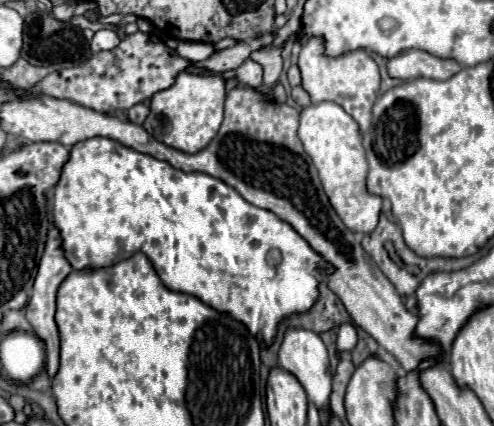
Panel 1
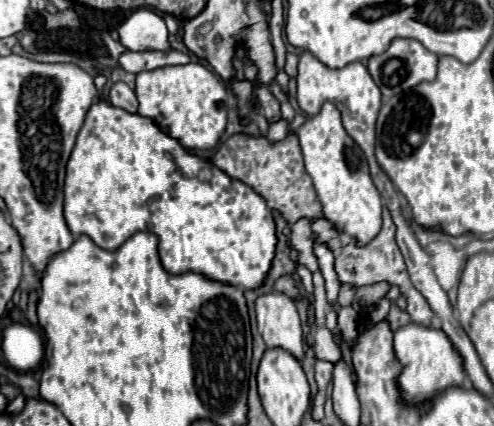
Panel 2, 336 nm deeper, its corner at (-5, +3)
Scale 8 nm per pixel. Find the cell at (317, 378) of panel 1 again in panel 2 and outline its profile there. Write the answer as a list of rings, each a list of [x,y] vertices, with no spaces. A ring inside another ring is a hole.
[[[265,294],[255,302],[257,328],[267,348],[283,348],[299,362],[305,356],[303,326],[295,302],[285,294]]]

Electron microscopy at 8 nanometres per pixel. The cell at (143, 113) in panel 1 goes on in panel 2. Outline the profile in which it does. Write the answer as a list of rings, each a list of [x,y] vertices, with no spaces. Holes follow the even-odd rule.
[[[123,82],[113,84],[109,98],[111,98],[111,104],[113,104],[115,108],[121,108],[121,110],[125,110],[125,112],[137,114],[137,106],[139,106],[139,104],[137,104],[137,96],[135,96],[135,92],[133,92],[127,84],[123,84]]]

